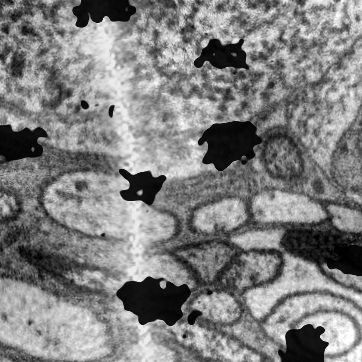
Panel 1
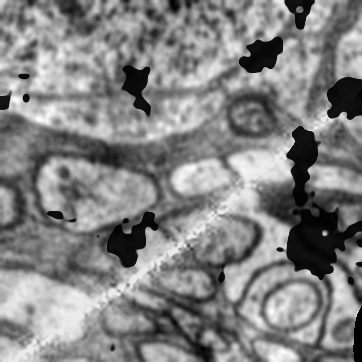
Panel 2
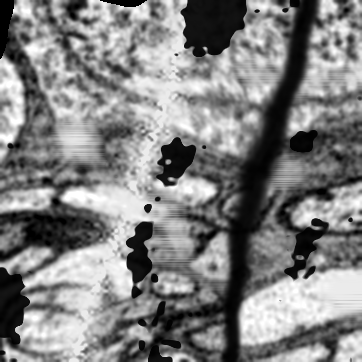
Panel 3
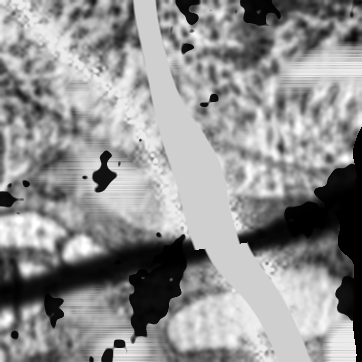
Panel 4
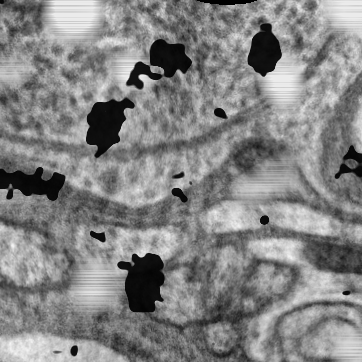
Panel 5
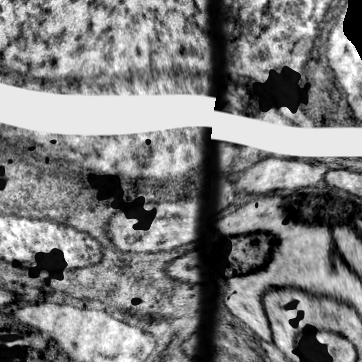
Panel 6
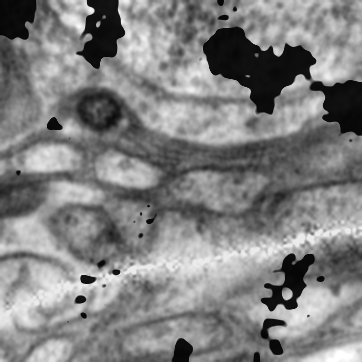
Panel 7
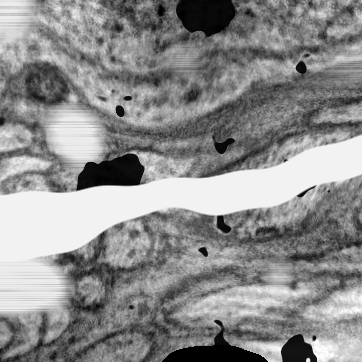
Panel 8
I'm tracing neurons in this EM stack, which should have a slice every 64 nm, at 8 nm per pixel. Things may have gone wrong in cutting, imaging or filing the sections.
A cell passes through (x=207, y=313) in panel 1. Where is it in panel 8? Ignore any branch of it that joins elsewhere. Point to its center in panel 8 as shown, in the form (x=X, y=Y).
(x=89, y=291)

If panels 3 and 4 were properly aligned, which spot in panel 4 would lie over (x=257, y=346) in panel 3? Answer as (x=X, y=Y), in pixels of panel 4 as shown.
(x=205, y=350)

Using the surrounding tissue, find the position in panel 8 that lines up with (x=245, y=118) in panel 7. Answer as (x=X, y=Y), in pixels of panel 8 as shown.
(x=188, y=90)

